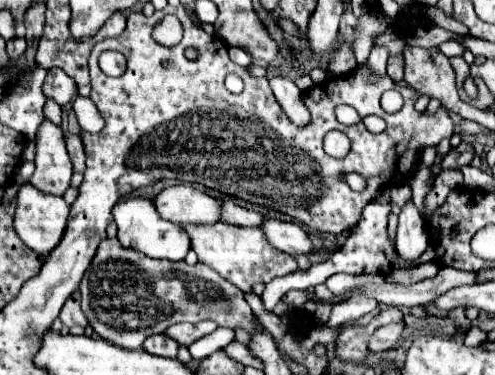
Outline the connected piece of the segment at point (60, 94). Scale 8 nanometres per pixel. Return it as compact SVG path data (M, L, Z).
M49 69L45 83L43 83L43 93L47 97L53 97L59 105L65 105L73 99L75 91L77 91L75 81L67 77L67 73L63 73L61 69Z

